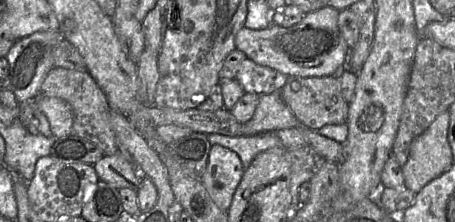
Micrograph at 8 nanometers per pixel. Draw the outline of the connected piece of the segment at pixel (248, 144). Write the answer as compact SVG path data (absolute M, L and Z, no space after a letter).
M263 132L252 136L236 137L210 133L207 136L212 145L219 144L236 152L241 158L245 169L250 166L259 153L282 146L282 142L275 132Z

